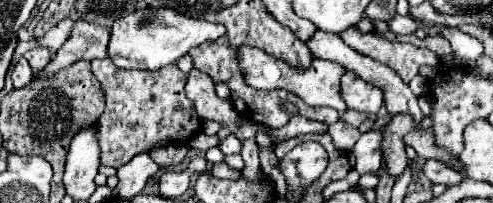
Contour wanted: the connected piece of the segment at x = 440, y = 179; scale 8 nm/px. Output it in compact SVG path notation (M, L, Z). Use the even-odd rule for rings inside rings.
M427 160L423 164L423 174L433 184L445 184L445 186L451 186L451 184L457 184L459 180L463 180L463 174L455 172L453 168L447 168L447 164L435 164L431 160Z

